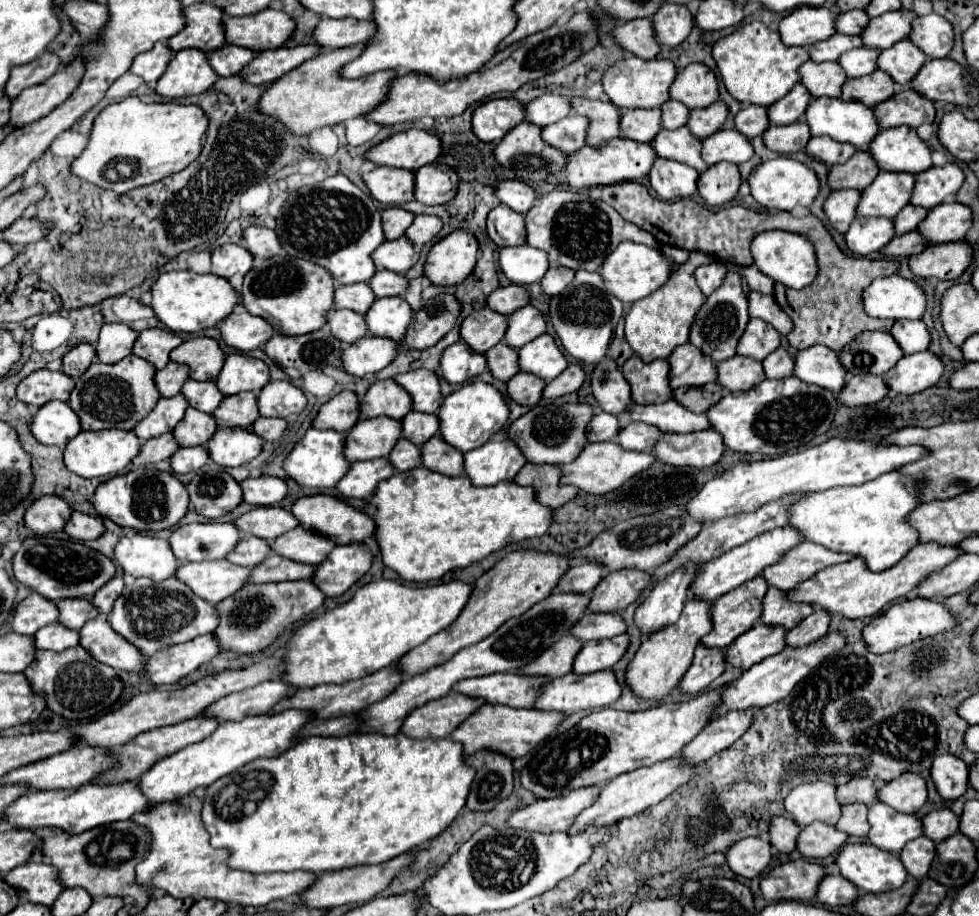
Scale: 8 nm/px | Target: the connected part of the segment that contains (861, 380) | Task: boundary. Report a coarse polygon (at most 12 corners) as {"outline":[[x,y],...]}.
{"outline":[[852,376],[840,402],[880,402],[890,390],[882,376]]}

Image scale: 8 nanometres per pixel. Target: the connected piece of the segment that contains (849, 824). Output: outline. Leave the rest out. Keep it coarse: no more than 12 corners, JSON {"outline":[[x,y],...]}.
{"outline":[[846,804],[836,828],[866,838],[868,808]]}

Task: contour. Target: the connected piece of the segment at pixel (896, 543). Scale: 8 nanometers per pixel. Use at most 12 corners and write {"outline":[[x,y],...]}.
{"outline":[[912,478],[804,494],[802,540],[882,572],[916,546]]}

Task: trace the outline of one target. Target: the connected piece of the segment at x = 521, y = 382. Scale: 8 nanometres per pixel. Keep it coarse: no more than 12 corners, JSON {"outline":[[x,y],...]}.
{"outline":[[518,372],[508,382],[508,396],[536,406],[546,380]]}

